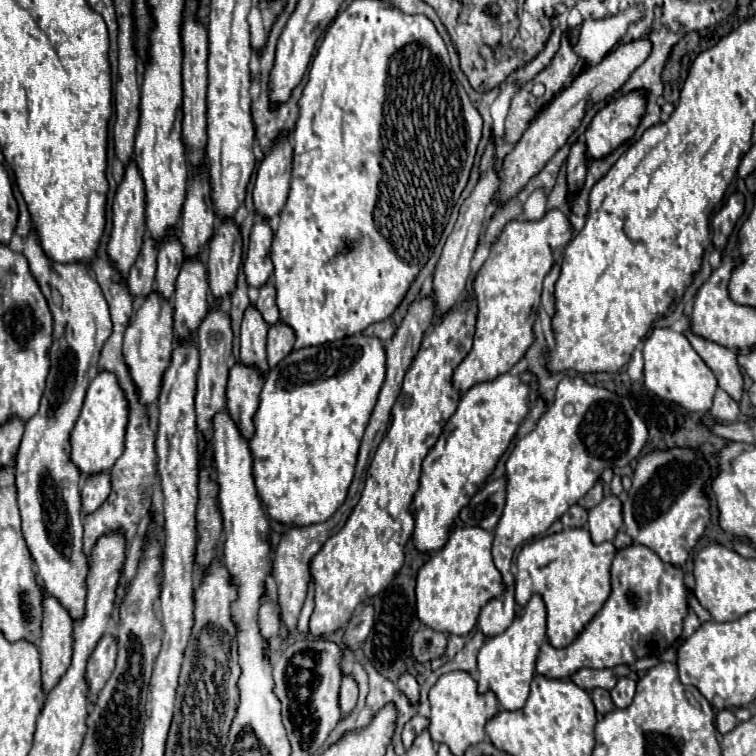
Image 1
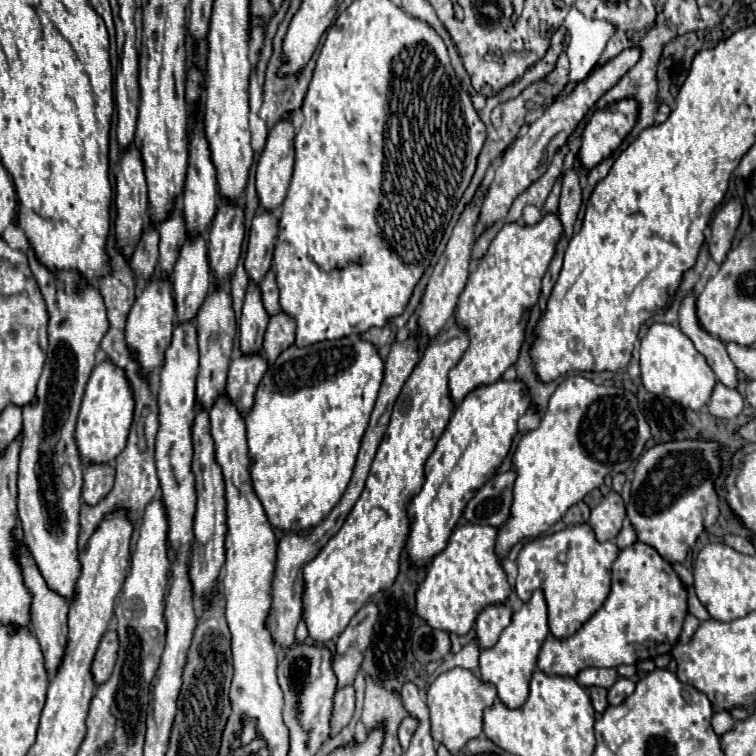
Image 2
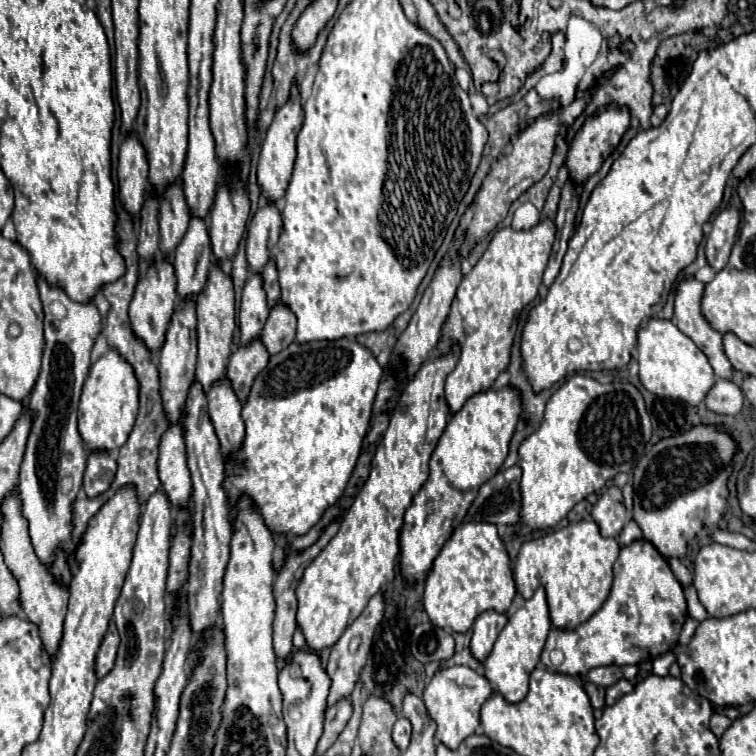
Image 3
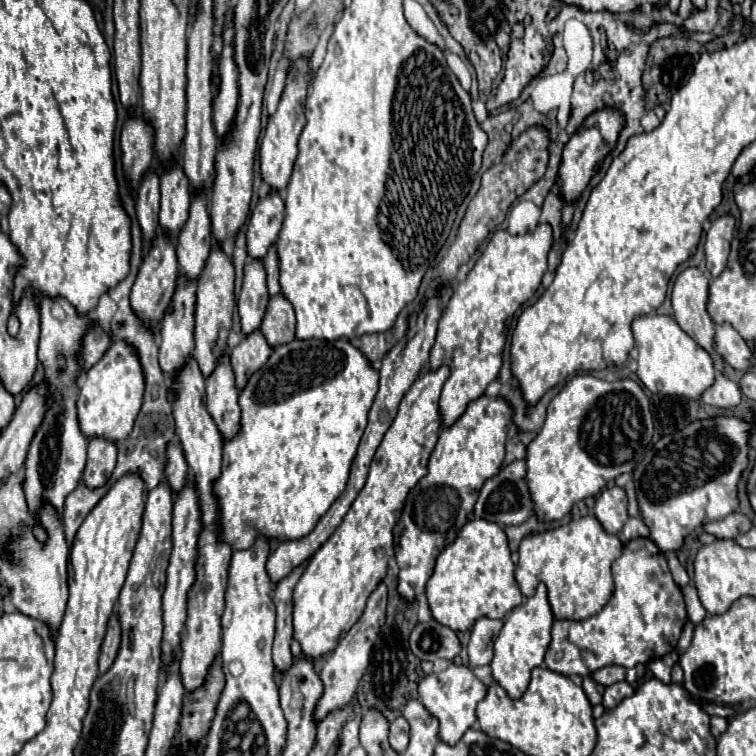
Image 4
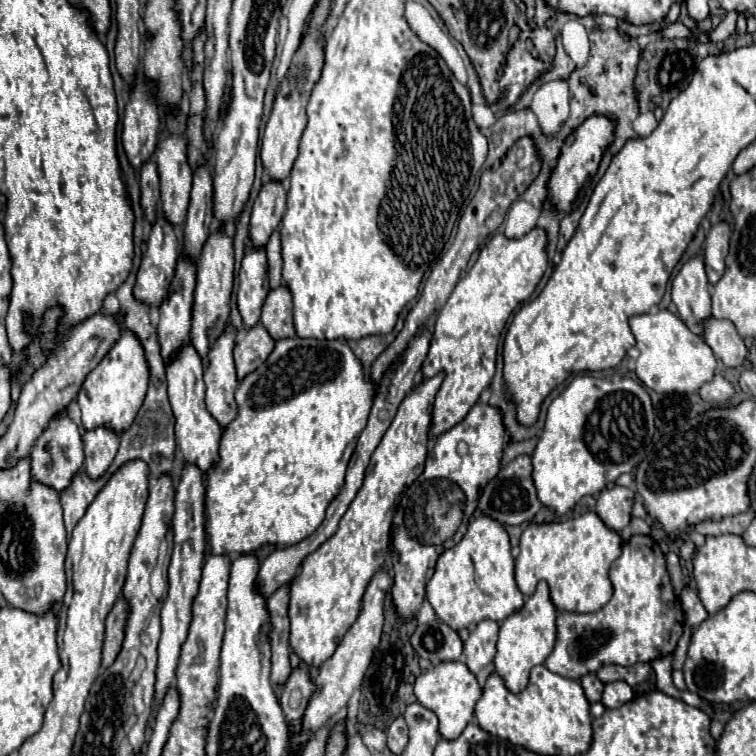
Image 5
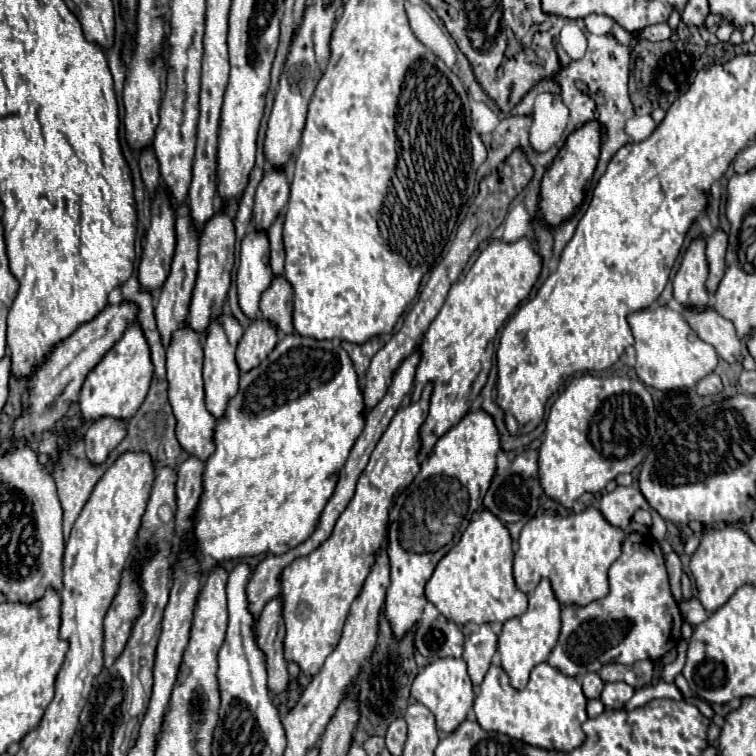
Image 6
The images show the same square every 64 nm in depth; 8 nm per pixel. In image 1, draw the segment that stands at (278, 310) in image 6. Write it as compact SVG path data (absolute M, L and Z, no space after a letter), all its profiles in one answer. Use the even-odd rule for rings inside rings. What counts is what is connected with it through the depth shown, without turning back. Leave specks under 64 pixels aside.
M276 322L268 330L268 364L276 366L294 348L294 332L282 322Z

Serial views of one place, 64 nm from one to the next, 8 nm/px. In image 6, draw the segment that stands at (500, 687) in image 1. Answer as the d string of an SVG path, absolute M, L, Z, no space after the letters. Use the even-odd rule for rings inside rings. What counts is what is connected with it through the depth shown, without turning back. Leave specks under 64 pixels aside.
M544 578L536 586L536 590L528 594L528 610L522 616L516 616L504 622L504 628L498 636L500 666L508 674L510 684L516 690L522 690L528 684L530 670L536 664L546 662L546 658L550 656L552 648L558 642L558 634L560 634L560 604L552 592L550 582Z

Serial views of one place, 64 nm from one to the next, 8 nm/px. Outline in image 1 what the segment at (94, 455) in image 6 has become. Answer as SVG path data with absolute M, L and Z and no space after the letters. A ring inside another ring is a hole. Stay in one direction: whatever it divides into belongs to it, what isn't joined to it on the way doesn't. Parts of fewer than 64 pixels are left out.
M96 474L86 480L86 486L82 488L82 514L88 516L104 504L110 492L110 474Z

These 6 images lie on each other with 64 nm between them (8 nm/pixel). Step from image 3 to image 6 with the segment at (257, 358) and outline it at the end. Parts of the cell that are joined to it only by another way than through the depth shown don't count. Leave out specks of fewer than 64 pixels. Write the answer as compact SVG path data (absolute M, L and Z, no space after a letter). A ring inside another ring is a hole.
M256 318L250 324L250 328L244 332L236 348L236 364L240 372L248 372L256 368L274 350L276 342L278 342L276 328L270 322Z

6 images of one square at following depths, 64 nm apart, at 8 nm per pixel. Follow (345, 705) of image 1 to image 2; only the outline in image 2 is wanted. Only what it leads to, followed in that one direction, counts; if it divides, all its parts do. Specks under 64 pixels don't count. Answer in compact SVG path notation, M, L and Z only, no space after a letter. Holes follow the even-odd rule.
M344 686L338 688L336 696L334 696L334 714L332 714L332 734L338 734L350 720L354 714L354 702L356 702L356 694L354 694L354 686Z

